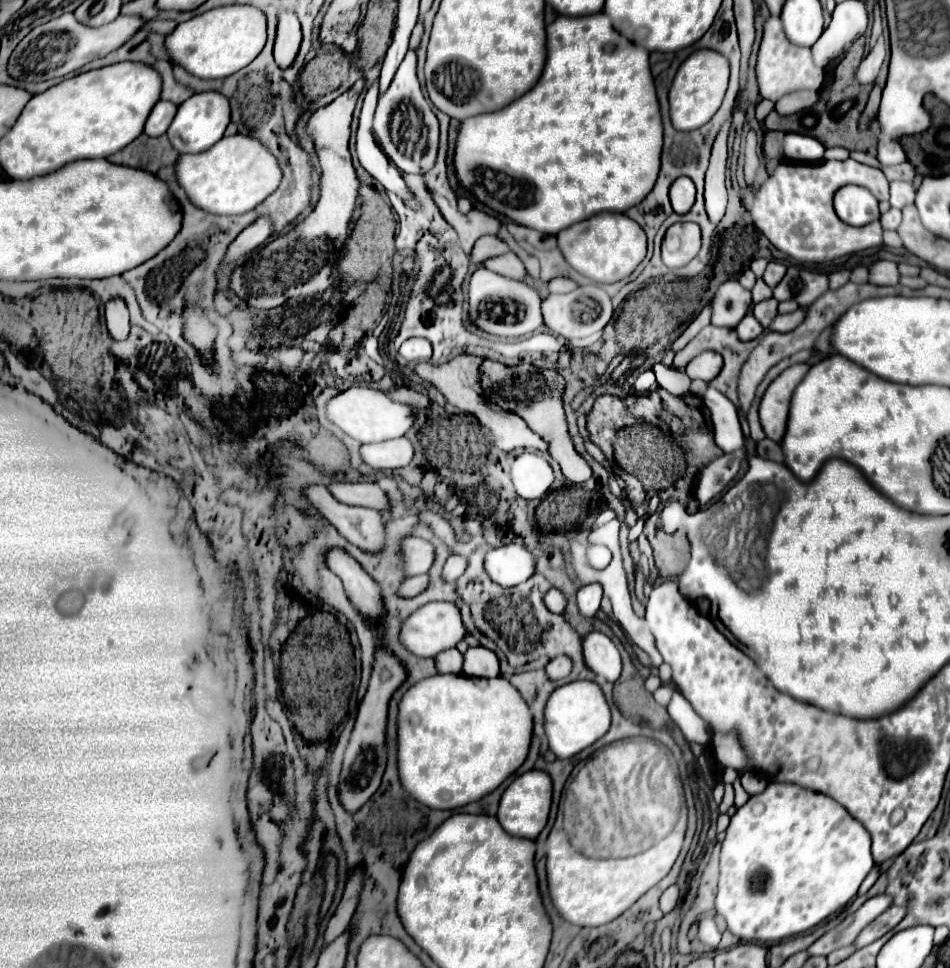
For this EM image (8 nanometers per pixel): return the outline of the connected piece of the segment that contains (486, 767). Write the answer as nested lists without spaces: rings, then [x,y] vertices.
[[[432,675],[426,677],[418,683],[414,683],[404,697],[398,703],[398,745],[396,745],[396,767],[398,767],[398,775],[400,775],[400,783],[402,787],[410,793],[410,797],[414,797],[418,803],[432,807],[432,809],[456,809],[456,807],[464,807],[472,801],[482,799],[486,793],[494,791],[504,779],[508,779],[526,759],[528,755],[528,747],[530,747],[530,737],[532,737],[532,713],[528,709],[528,705],[524,703],[522,695],[502,677],[494,677],[494,679],[474,679],[474,677],[466,677],[466,675]]]

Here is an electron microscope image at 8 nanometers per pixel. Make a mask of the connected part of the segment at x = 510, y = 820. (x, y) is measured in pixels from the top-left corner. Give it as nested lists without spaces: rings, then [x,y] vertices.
[[[528,771],[522,773],[520,777],[516,777],[506,791],[500,797],[498,803],[498,823],[504,827],[506,833],[514,835],[514,837],[524,837],[524,839],[536,839],[538,833],[544,829],[546,821],[548,821],[548,811],[550,811],[550,803],[552,803],[552,781],[550,775],[544,771]]]

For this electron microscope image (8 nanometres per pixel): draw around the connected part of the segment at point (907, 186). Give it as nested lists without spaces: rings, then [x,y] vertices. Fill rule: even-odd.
[[[892,181],[890,183],[890,205],[896,209],[902,209],[906,205],[914,203],[914,187],[912,183],[904,181]]]

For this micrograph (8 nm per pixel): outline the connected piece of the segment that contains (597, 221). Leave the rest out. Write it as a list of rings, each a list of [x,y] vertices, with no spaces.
[[[624,213],[594,215],[560,231],[556,239],[568,265],[594,283],[616,283],[620,279],[626,279],[646,255],[646,233]]]

